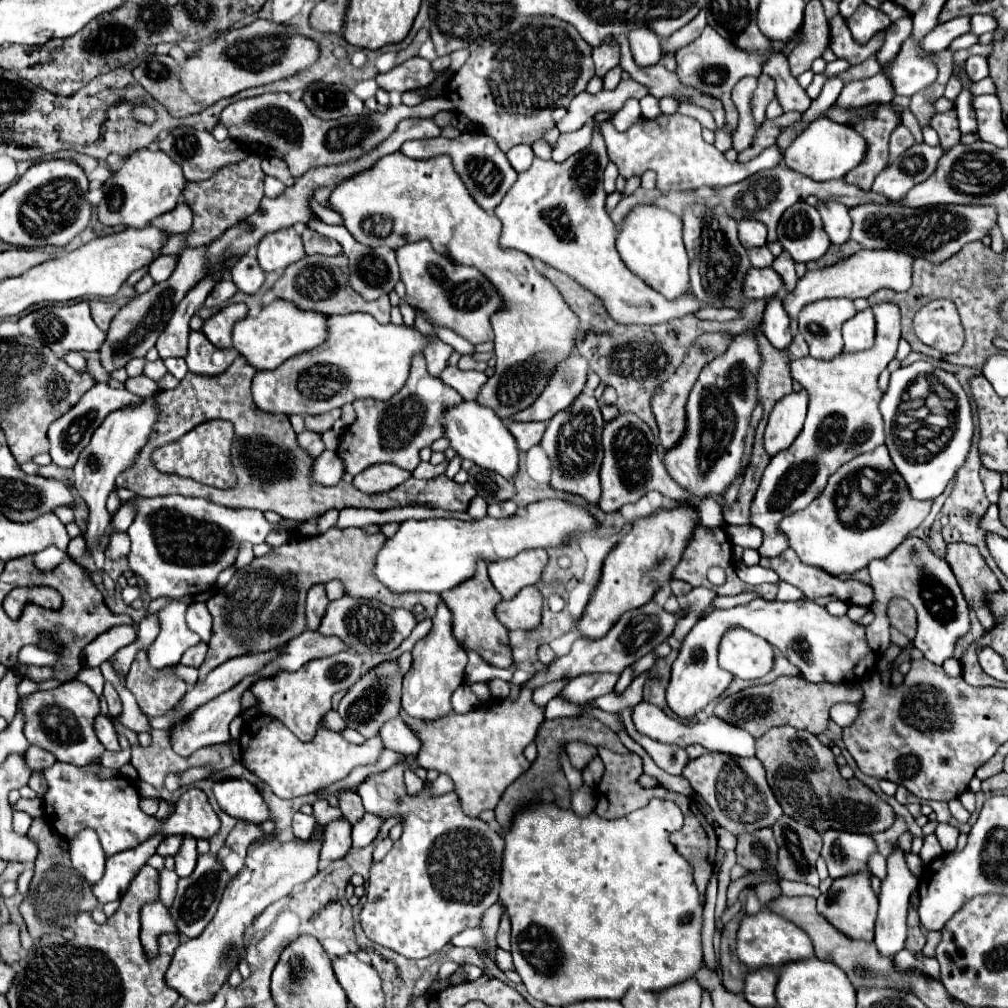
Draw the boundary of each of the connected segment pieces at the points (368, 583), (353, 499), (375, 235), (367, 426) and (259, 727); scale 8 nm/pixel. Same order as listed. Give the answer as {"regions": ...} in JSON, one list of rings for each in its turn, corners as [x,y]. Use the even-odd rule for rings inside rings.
{"regions":[[[[332,527],[316,537],[290,539],[288,543],[274,547],[268,555],[254,559],[252,565],[240,569],[240,575],[234,575],[230,583],[222,587],[222,593],[214,593],[206,601],[214,625],[208,641],[208,655],[198,669],[200,679],[232,657],[272,651],[274,647],[280,647],[300,635],[306,629],[304,603],[308,589],[318,583],[328,583],[330,579],[338,579],[344,585],[344,595],[376,599],[390,607],[404,609],[414,609],[416,603],[422,603],[428,617],[434,617],[440,603],[438,593],[394,595],[370,575],[374,569],[374,557],[378,555],[378,549],[382,549],[384,541],[386,537],[382,533],[368,535],[364,529]]],[[[238,357],[220,375],[208,377],[208,375],[186,373],[186,377],[180,381],[176,389],[158,391],[156,393],[156,403],[160,411],[158,423],[150,433],[146,449],[142,449],[134,459],[134,463],[126,471],[122,471],[122,475],[118,475],[116,487],[130,489],[142,497],[158,497],[158,495],[174,495],[174,493],[184,497],[204,497],[204,499],[210,499],[212,503],[232,507],[232,509],[274,511],[282,519],[292,519],[292,521],[310,521],[330,509],[340,511],[344,507],[386,511],[386,509],[406,507],[406,505],[424,505],[424,507],[446,509],[446,511],[466,511],[470,501],[476,497],[476,491],[470,483],[458,485],[446,475],[440,475],[428,481],[410,477],[406,483],[392,489],[390,493],[378,493],[378,495],[362,493],[352,483],[346,483],[346,481],[340,481],[336,487],[326,487],[312,481],[310,471],[314,465],[314,457],[306,455],[306,451],[298,447],[296,433],[288,417],[266,413],[256,407],[250,391],[254,373],[256,373],[254,367],[248,365],[244,357]],[[210,419],[224,419],[234,425],[232,451],[242,451],[242,469],[236,469],[238,481],[232,489],[214,489],[178,475],[164,475],[150,463],[150,455],[156,447],[178,441],[184,433],[188,433],[196,425]],[[248,439],[250,443],[246,443]],[[254,441],[260,441],[260,443],[254,443]]],[[[400,151],[386,155],[370,171],[362,171],[352,179],[348,179],[346,183],[340,183],[332,191],[330,203],[342,215],[344,227],[352,233],[352,237],[368,247],[376,247],[384,243],[392,249],[398,249],[406,243],[430,239],[432,247],[438,253],[442,255],[448,253],[452,261],[480,269],[494,283],[494,287],[504,299],[504,305],[496,315],[492,315],[492,327],[496,333],[496,339],[494,339],[496,373],[480,389],[478,403],[494,409],[494,413],[498,413],[500,419],[508,419],[536,401],[536,397],[546,387],[550,375],[554,373],[556,363],[570,355],[574,347],[574,335],[578,329],[578,317],[568,309],[558,289],[544,275],[536,273],[536,267],[526,253],[500,247],[501,221],[494,215],[486,213],[482,207],[478,207],[478,203],[474,203],[460,175],[454,171],[454,165],[450,163],[448,155],[438,155],[424,161],[410,159]]],[[[414,355],[410,365],[410,377],[406,385],[388,401],[376,399],[356,399],[352,405],[356,409],[356,421],[344,431],[338,453],[346,465],[346,471],[352,475],[362,473],[366,467],[376,463],[394,463],[400,469],[414,471],[420,463],[418,451],[430,447],[436,439],[442,437],[444,429],[440,425],[442,409],[448,409],[460,403],[462,397],[458,391],[442,383],[438,377],[432,377],[426,371],[424,355]]],[[[256,715],[254,719],[244,723],[246,725],[242,727],[240,741],[246,767],[264,783],[268,783],[268,787],[280,799],[316,793],[330,783],[344,779],[354,767],[374,763],[384,749],[380,737],[372,737],[364,745],[352,745],[340,733],[326,729],[324,723],[318,727],[314,739],[308,743],[302,743],[282,721],[268,715]],[[244,741],[248,741],[248,745],[244,745]]]]}

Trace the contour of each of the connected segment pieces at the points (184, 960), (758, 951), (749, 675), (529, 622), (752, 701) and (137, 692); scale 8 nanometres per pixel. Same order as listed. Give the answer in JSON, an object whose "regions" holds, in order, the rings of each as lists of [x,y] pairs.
{"regions":[[[[310,837],[308,841],[254,841],[248,847],[246,865],[238,875],[230,879],[222,895],[222,903],[206,929],[184,943],[174,951],[172,963],[166,971],[166,985],[186,997],[190,1003],[206,1003],[218,993],[218,987],[228,981],[230,973],[238,967],[244,957],[246,947],[246,929],[254,919],[274,901],[288,897],[294,887],[306,883],[316,875],[320,861],[320,839]]],[[[762,907],[756,915],[744,915],[736,933],[736,953],[742,963],[746,963],[750,969],[758,967],[782,967],[790,961],[802,961],[814,957],[810,937],[806,931],[796,927],[794,923],[782,919],[778,913],[770,911],[768,907]]],[[[732,627],[720,645],[720,667],[740,679],[760,679],[774,667],[772,645],[758,635]]],[[[534,585],[522,589],[514,599],[502,599],[496,605],[496,617],[506,625],[506,629],[536,629],[540,623],[540,611],[542,595]]],[[[778,677],[774,683],[768,685],[754,685],[748,687],[736,695],[730,695],[726,699],[722,699],[716,709],[714,715],[734,727],[742,727],[746,729],[752,737],[760,737],[764,735],[768,729],[772,727],[780,727],[780,725],[792,725],[796,729],[806,729],[814,735],[820,735],[828,729],[828,711],[834,703],[842,703],[842,701],[852,701],[858,703],[862,701],[862,691],[858,689],[856,683],[850,685],[834,685],[834,683],[806,683],[806,679],[802,677]]],[[[138,651],[126,677],[126,687],[136,697],[140,709],[152,717],[166,715],[188,689],[188,685],[174,675],[174,667],[150,667],[146,651]]]]}

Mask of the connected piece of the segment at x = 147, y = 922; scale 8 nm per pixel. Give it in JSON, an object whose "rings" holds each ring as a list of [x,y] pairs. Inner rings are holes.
{"rings":[[[152,901],[146,903],[140,911],[140,921],[142,921],[142,945],[146,949],[148,955],[156,955],[158,945],[156,945],[156,937],[162,933],[176,933],[176,925],[170,919],[166,907],[162,901]]]}

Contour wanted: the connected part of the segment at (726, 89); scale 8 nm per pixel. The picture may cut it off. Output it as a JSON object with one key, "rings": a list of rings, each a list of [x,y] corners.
{"rings":[[[710,25],[702,31],[702,35],[690,43],[688,47],[680,49],[676,55],[676,75],[680,77],[680,81],[684,85],[692,85],[702,93],[708,93],[712,97],[718,97],[724,103],[724,111],[726,111],[726,127],[730,129],[730,133],[736,129],[738,125],[739,114],[730,99],[730,93],[734,89],[734,85],[746,77],[746,75],[760,75],[762,73],[762,53],[748,53],[742,51],[740,47],[734,47],[734,43],[722,39]]]}

